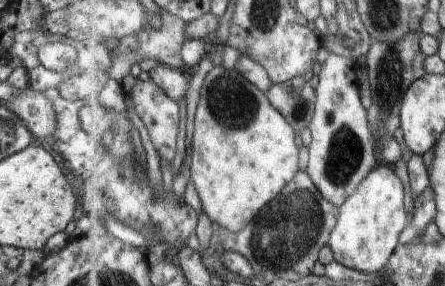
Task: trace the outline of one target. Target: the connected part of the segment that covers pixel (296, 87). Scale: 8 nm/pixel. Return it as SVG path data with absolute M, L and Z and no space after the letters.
M309 76L276 83L268 94L270 101L290 120L299 134L310 128L316 115L318 92L310 84Z

